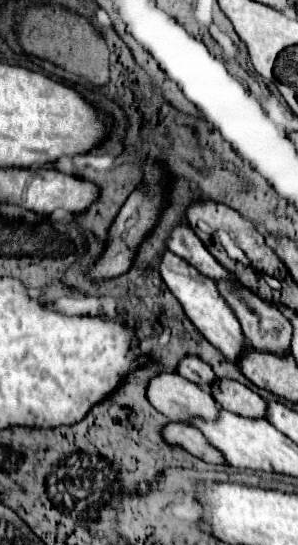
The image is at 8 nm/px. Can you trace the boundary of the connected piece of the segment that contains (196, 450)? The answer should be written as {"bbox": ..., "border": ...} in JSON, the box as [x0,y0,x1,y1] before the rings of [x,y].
{"bbox":[161,421,225,463],"border":[[[169,421],[163,429],[161,429],[161,437],[163,441],[167,441],[169,445],[175,445],[207,463],[225,463],[221,453],[215,453],[215,449],[203,439],[203,435],[185,423],[177,423],[177,421]]]}

